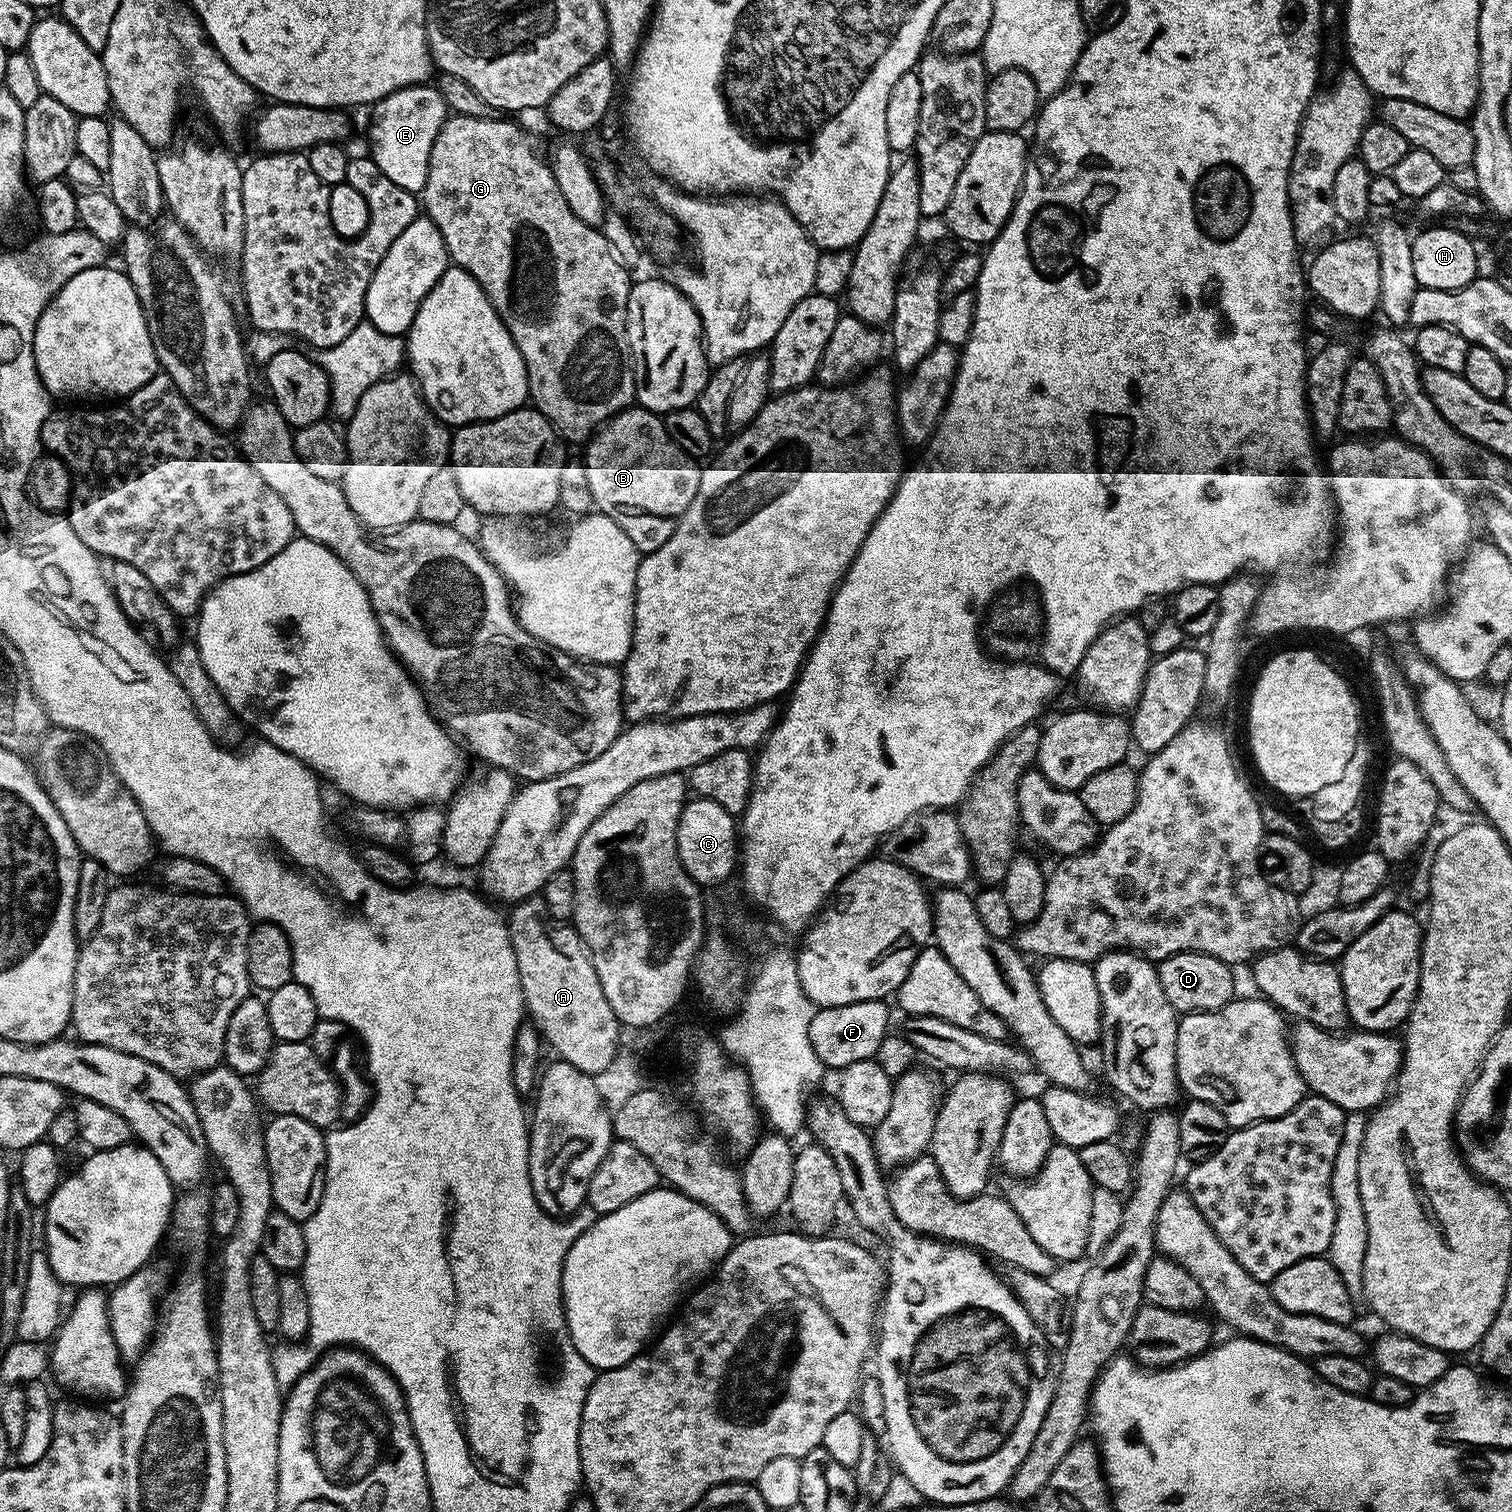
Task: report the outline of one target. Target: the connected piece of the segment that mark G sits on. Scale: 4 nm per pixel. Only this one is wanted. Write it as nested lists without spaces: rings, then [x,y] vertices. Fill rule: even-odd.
[[[449,115],[441,132],[434,139],[433,149],[429,156],[429,173],[426,177],[422,193],[423,211],[438,226],[442,238],[446,242],[446,250],[451,263],[457,268],[466,270],[482,286],[488,300],[496,308],[500,320],[510,330],[522,358],[526,362],[528,375],[528,394],[537,412],[552,423],[552,427],[569,445],[580,444],[592,439],[601,426],[617,416],[623,408],[629,407],[636,398],[636,383],[632,373],[632,351],[628,349],[628,331],[626,330],[626,306],[630,298],[633,281],[628,280],[629,269],[624,268],[614,258],[614,250],[610,250],[610,242],[604,237],[600,228],[592,228],[574,210],[570,210],[566,198],[562,198],[562,190],[552,173],[551,163],[536,153],[532,140],[515,124],[512,118],[478,118]]]

